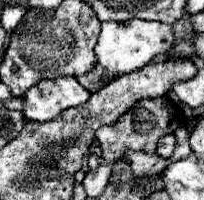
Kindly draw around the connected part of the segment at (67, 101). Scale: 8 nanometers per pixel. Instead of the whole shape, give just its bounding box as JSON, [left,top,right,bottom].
[24,77,90,121]

